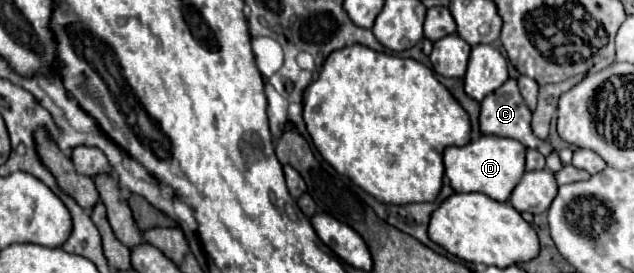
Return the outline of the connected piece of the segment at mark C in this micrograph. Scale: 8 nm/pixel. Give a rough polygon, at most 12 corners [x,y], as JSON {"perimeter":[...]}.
{"perimeter":[[515,78],[481,102],[485,134],[549,154],[531,130],[531,110]]}

